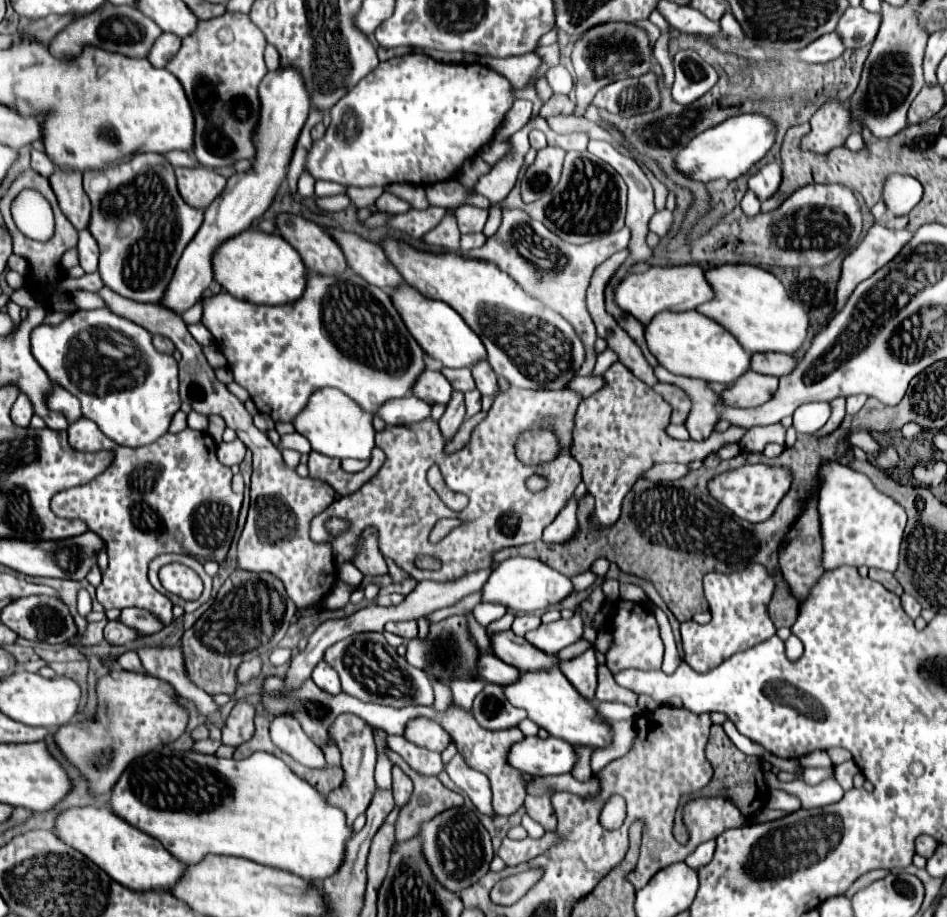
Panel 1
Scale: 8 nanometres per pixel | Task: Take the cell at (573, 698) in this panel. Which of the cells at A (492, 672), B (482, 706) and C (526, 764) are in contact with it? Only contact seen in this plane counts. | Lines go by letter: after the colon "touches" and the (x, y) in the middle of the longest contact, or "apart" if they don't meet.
A: touches (514, 682)
B: touches (513, 704)
C: touches (563, 739)

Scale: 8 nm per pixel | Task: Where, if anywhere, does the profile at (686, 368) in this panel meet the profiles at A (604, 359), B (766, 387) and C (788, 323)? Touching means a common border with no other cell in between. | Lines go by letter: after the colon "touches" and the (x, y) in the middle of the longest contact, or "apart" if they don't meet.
A: apart
B: touches (740, 377)
C: touches (726, 330)

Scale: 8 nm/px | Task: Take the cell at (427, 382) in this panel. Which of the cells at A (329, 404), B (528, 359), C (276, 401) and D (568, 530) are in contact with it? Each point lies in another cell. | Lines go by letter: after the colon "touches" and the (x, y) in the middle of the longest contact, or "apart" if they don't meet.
A: apart
B: apart
C: touches (418, 379)
D: apart

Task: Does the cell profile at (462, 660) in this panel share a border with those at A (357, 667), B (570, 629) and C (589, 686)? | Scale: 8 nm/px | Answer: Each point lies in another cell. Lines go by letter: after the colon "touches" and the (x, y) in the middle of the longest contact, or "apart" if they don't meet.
A: touches (418, 668)
B: apart
C: apart

